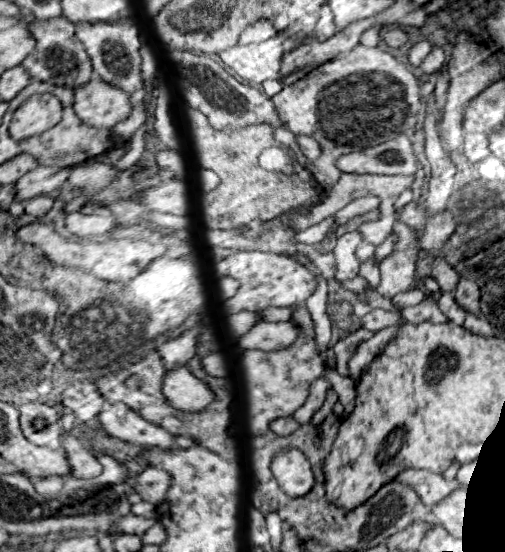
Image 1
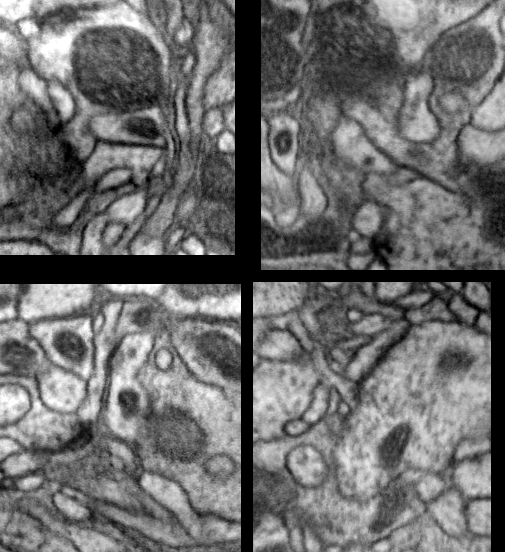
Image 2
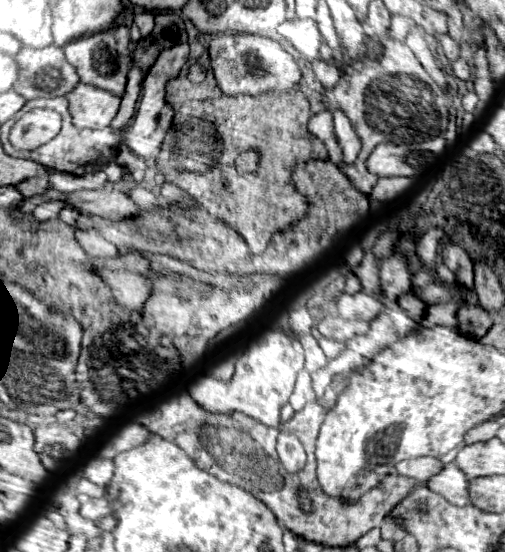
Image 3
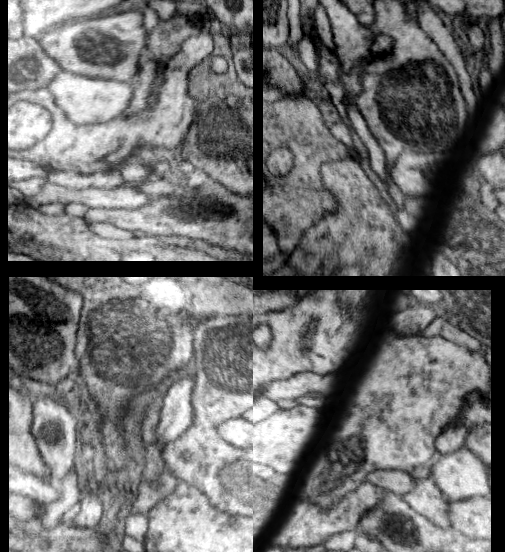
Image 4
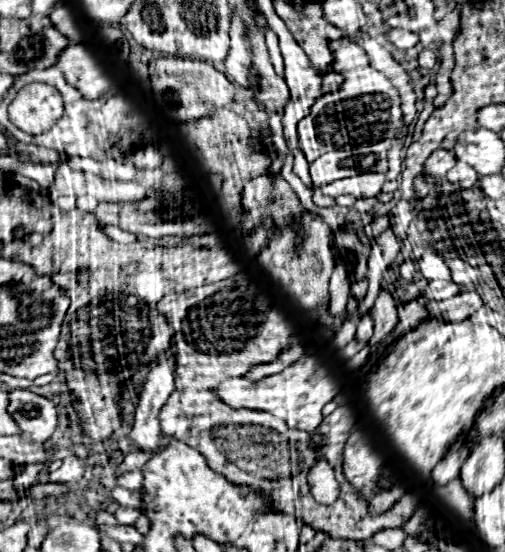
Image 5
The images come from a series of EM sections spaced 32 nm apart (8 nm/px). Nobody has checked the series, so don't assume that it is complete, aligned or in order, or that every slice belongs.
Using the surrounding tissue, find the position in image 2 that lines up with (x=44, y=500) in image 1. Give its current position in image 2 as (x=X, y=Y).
(x=283, y=235)

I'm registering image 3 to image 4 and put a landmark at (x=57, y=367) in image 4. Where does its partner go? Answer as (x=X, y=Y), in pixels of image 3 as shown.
(x=54, y=402)

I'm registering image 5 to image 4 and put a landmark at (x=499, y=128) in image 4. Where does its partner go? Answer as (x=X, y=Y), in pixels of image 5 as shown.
(x=501, y=155)

